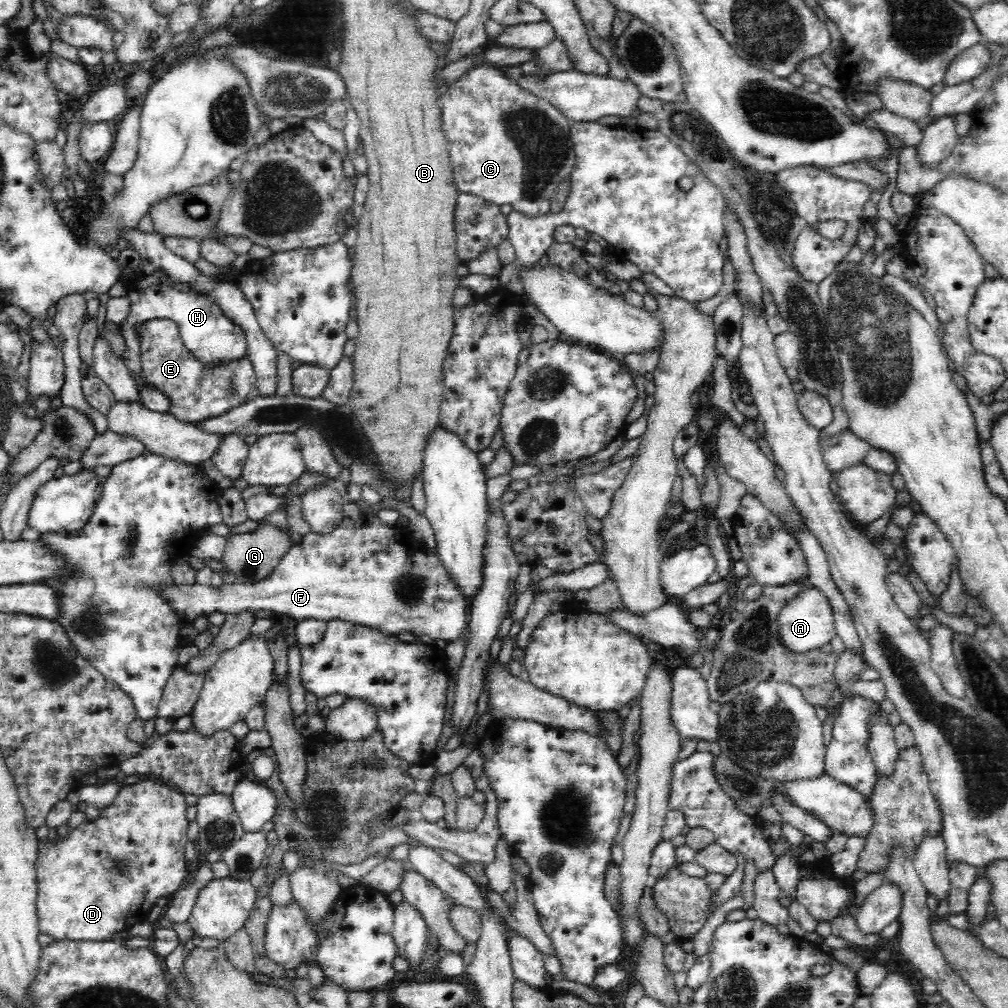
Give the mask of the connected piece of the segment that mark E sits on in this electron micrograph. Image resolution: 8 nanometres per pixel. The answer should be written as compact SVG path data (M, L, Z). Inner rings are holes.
M154 319L144 323L137 332L138 356L140 356L140 378L147 387L154 387L171 400L170 413L183 423L200 423L204 419L222 416L224 412L258 397L257 376L253 364L247 358L237 361L218 362L206 365L199 361L183 344L176 323L168 319Z

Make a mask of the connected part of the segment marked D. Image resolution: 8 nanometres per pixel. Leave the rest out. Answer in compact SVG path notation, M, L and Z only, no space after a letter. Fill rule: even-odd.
M147 778L132 785L121 785L119 793L114 802L104 810L93 821L85 820L76 830L69 830L64 842L39 842L40 850L36 859L36 912L38 917L38 929L40 934L52 937L53 941L74 940L74 941L106 941L116 937L121 931L130 929L138 923L147 920L148 913L156 905L156 900L161 896L170 897L185 882L187 876L186 858L184 858L184 846L186 846L186 819L185 795L178 789L172 788L170 784L161 779Z

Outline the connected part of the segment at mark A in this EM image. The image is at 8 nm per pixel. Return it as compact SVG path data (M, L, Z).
M818 588L804 589L779 612L779 638L788 651L806 652L818 649L836 635L830 601Z

